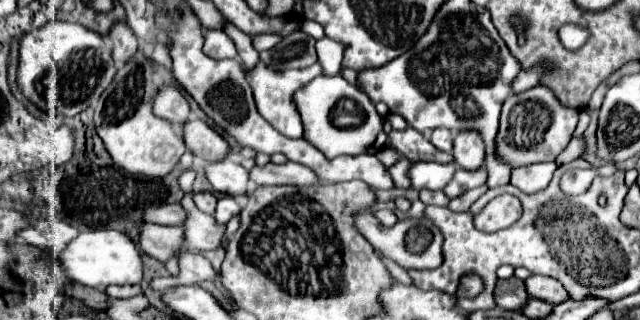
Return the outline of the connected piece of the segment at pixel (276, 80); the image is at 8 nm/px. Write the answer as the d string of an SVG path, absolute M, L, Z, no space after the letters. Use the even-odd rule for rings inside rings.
M258 62L258 66L254 66L254 70L246 70L246 76L250 80L250 86L252 86L252 92L254 92L254 100L256 100L256 106L258 106L258 112L260 116L270 124L274 126L280 134L288 136L288 138L302 138L302 120L298 116L298 110L292 102L292 94L306 86L312 78L320 76L322 74L322 66L316 62L314 66L306 68L306 70L284 70L284 72L274 72L270 68L266 68L264 62Z

